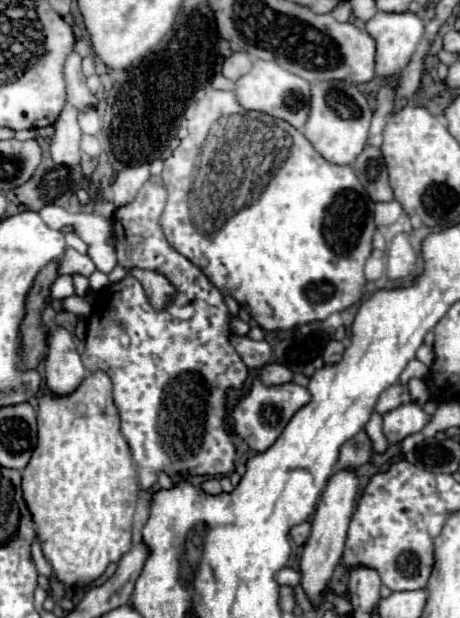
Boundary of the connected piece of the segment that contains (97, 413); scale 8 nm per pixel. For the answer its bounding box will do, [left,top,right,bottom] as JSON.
[22,373,138,589]

